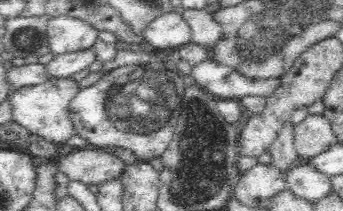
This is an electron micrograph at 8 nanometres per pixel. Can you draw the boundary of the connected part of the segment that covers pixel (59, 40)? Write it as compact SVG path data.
M68 16L51 18L46 33L50 52L54 56L86 50L98 38L98 30L91 24Z

